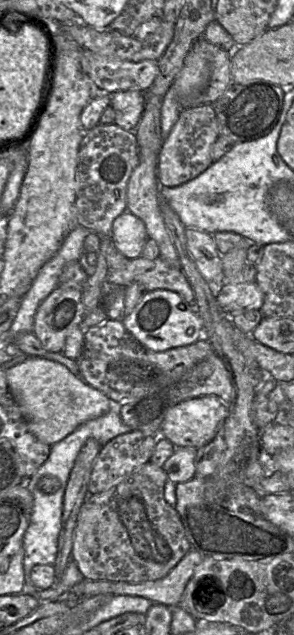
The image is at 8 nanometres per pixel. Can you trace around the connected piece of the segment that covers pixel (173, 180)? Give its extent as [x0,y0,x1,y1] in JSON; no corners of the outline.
[157,104,219,187]

